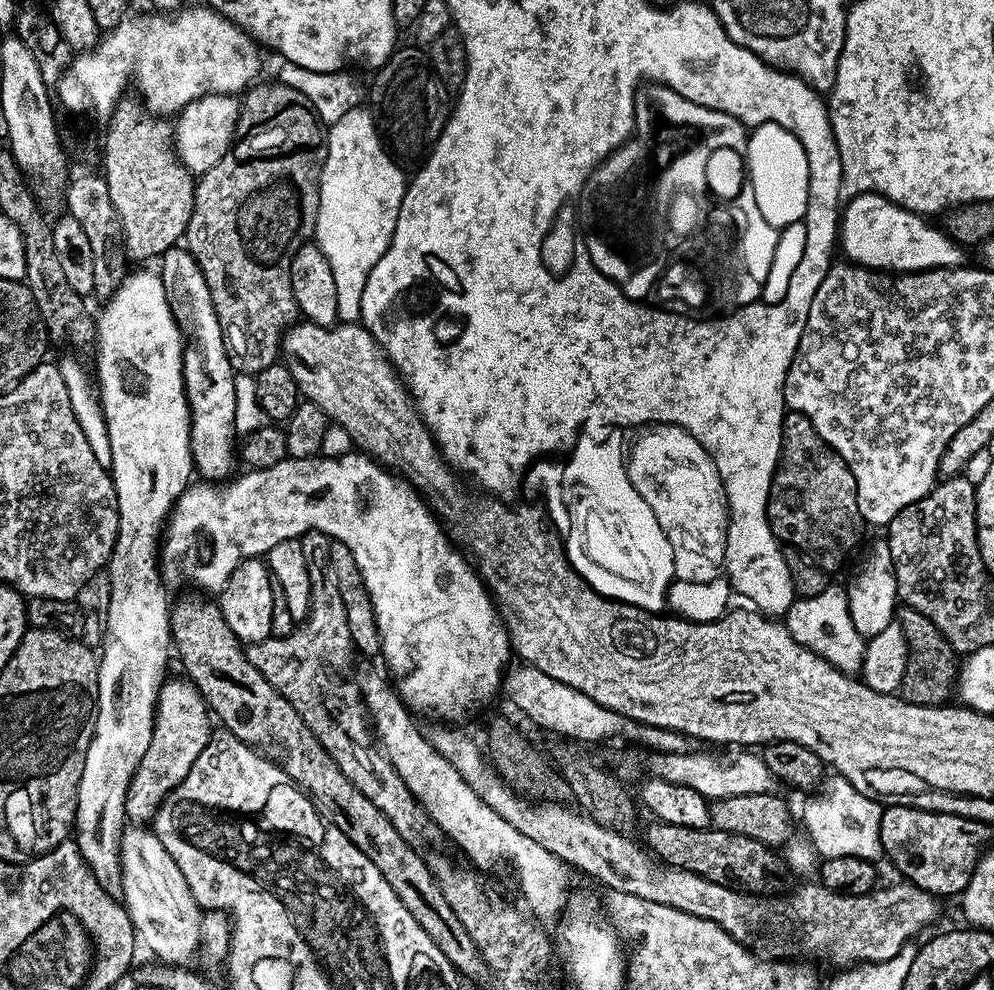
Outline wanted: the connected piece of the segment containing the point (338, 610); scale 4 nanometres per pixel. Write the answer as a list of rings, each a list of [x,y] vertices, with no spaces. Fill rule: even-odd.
[[[313,528],[308,529],[303,536],[299,537],[302,546],[302,554],[306,557],[306,570],[310,570],[310,610],[305,620],[299,621],[295,625],[296,629],[286,634],[286,648],[290,656],[290,668],[284,680],[276,680],[278,670],[274,674],[266,674],[266,682],[274,686],[279,692],[288,699],[290,706],[298,710],[302,722],[318,738],[320,745],[332,755],[334,762],[338,762],[338,770],[390,818],[390,826],[402,834],[402,838],[410,847],[419,849],[420,843],[427,838],[428,834],[434,830],[434,825],[428,813],[420,807],[420,803],[410,794],[406,782],[398,778],[398,774],[392,768],[392,763],[386,759],[383,752],[380,751],[377,741],[374,739],[374,733],[370,727],[370,721],[366,715],[364,701],[361,697],[359,687],[355,683],[344,684],[348,680],[348,671],[352,668],[352,656],[354,649],[352,639],[350,638],[350,626],[346,626],[346,606],[342,606],[342,593],[338,591],[338,582],[334,578],[334,570],[330,566],[330,546],[333,539],[326,534],[322,534]]]

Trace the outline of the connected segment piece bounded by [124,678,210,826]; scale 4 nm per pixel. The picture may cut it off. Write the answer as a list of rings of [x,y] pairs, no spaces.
[[[165,679],[160,686],[160,697],[156,699],[156,721],[152,723],[152,737],[146,746],[146,754],[138,762],[132,781],[126,790],[124,815],[133,825],[144,826],[160,809],[161,802],[180,785],[182,778],[190,772],[190,766],[208,745],[210,709],[200,696],[200,691],[191,680]]]

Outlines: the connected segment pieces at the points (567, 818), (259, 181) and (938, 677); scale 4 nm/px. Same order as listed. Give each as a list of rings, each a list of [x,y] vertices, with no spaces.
[[[438,728],[432,734],[429,733],[428,739],[499,817],[506,819],[506,822],[510,822],[510,826],[514,826],[520,834],[545,847],[550,854],[554,854],[569,867],[578,868],[598,880],[606,886],[607,891],[634,894],[635,897],[646,898],[647,901],[658,902],[659,905],[674,906],[675,909],[680,909],[686,914],[706,918],[722,926],[722,930],[726,930],[730,938],[734,938],[742,947],[749,948],[763,959],[796,962],[801,958],[812,958],[808,956],[820,956],[827,948],[832,948],[832,960],[840,970],[866,963],[886,962],[894,958],[894,954],[898,954],[898,950],[902,950],[904,944],[915,941],[917,939],[915,936],[927,924],[934,923],[936,915],[940,912],[939,906],[936,905],[939,904],[937,897],[907,882],[892,884],[889,888],[877,887],[866,896],[843,896],[841,892],[832,892],[819,882],[806,885],[801,890],[800,896],[788,896],[789,894],[753,896],[752,893],[741,892],[738,888],[718,886],[718,882],[710,882],[693,872],[668,865],[658,865],[642,848],[640,850],[630,842],[627,835],[600,826],[581,811],[575,809],[572,811],[571,807],[553,801],[531,802],[527,797],[515,792],[505,783],[502,776],[491,770],[481,745],[479,748],[468,735],[454,728]]]
[[[279,82],[259,84],[249,87],[243,93],[240,105],[240,119],[237,122],[236,137],[231,144],[231,148],[216,166],[195,181],[194,206],[190,214],[188,229],[184,231],[182,237],[187,250],[196,257],[201,271],[204,272],[205,280],[209,286],[210,298],[213,300],[214,310],[217,312],[217,320],[221,323],[229,362],[231,362],[235,371],[240,374],[255,374],[266,370],[266,366],[277,363],[282,356],[284,334],[297,319],[298,309],[294,302],[294,290],[290,282],[290,266],[292,265],[292,259],[298,254],[298,250],[303,244],[309,243],[313,239],[316,231],[318,202],[320,201],[320,175],[328,153],[328,138],[325,125],[321,123],[314,106],[306,94],[302,94],[298,90]]]
[[[904,606],[899,609],[898,622],[908,643],[906,674],[902,674],[899,695],[911,704],[947,705],[951,696],[953,699],[958,684],[958,653],[950,646],[950,642],[946,642],[934,622],[926,618],[926,614],[918,614],[918,610]]]

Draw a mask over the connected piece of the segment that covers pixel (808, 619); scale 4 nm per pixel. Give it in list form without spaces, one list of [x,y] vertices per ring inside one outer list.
[[[832,582],[826,590],[822,590],[822,594],[814,594],[814,598],[802,596],[793,599],[786,613],[786,623],[790,634],[799,644],[833,664],[839,672],[859,673],[864,664],[866,637],[854,630],[847,587],[839,588],[836,582]]]

